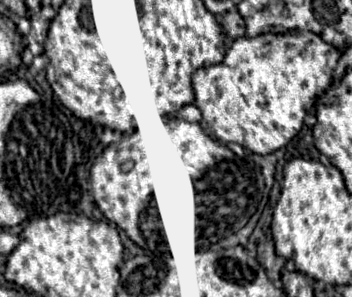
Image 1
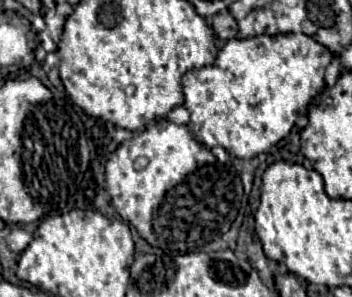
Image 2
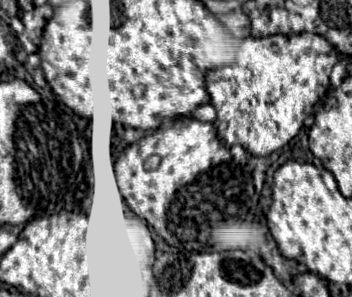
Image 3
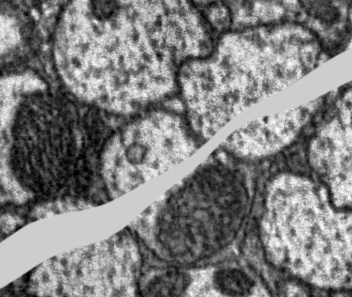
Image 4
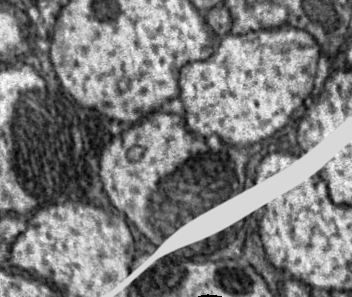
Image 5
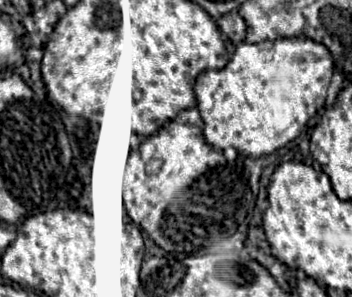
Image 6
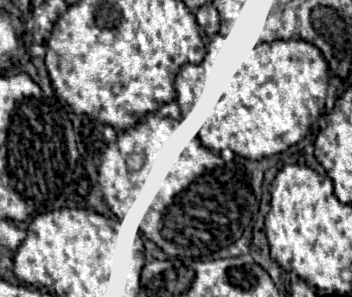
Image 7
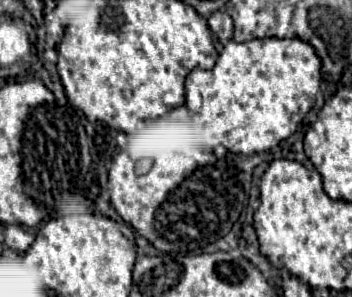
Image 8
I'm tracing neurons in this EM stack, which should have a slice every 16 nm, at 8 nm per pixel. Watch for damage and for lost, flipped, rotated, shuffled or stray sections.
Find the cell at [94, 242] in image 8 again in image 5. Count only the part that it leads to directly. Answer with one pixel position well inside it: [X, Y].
[83, 251]

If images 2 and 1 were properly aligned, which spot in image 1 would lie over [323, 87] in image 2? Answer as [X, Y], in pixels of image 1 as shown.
[329, 86]

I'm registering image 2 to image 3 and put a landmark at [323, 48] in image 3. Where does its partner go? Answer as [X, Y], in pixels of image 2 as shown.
[313, 49]

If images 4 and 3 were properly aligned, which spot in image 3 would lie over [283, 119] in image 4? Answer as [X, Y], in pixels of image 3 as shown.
[289, 111]

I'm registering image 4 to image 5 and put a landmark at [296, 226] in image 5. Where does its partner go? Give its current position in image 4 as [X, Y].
[297, 228]

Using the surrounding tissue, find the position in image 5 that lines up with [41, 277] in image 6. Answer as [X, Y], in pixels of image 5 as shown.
[52, 268]

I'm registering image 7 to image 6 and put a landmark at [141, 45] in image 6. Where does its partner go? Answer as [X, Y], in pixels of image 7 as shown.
[133, 42]

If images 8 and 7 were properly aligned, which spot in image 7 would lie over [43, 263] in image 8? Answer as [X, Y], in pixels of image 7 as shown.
[36, 260]

